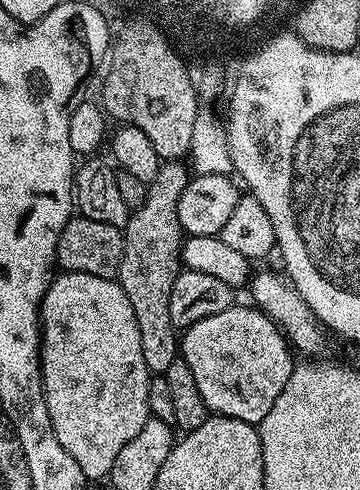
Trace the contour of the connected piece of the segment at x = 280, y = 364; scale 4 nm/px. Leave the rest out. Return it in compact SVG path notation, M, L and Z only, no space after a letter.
M233 303L217 315L209 315L186 326L181 333L181 359L187 364L189 371L193 371L197 391L201 391L201 399L205 399L207 410L220 417L241 419L257 427L265 419L265 415L269 415L269 407L273 407L285 383L289 383L289 375L295 369L297 361L286 337L275 326L273 319L269 319L269 315L265 315L260 309L247 305Z

